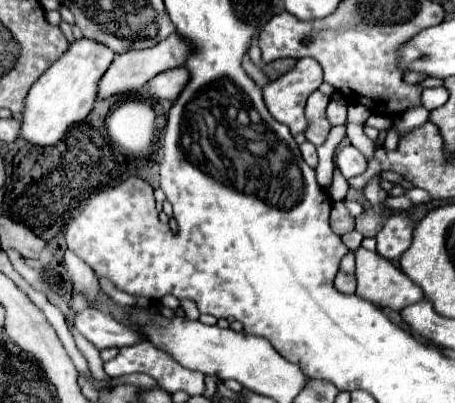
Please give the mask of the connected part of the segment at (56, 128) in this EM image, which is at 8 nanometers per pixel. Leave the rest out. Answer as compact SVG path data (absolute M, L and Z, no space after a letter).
M79 38L71 42L67 52L29 90L23 112L21 138L37 146L53 146L59 142L75 120L83 120L93 110L97 102L99 80L111 66L113 58L115 52L111 48L91 38Z

